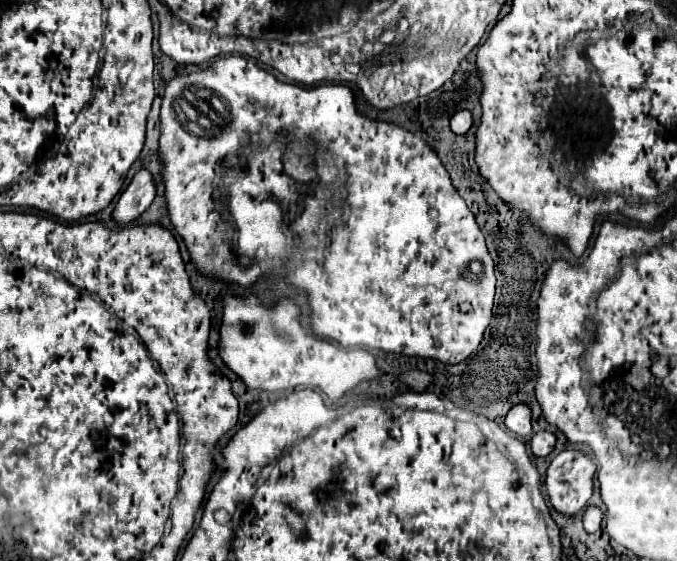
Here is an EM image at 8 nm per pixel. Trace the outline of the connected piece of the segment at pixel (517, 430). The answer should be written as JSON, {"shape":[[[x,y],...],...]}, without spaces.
{"shape":[[[516,404],[506,416],[506,426],[516,436],[530,438],[532,436],[532,424],[530,424],[530,410],[528,410],[528,406],[526,404]]]}

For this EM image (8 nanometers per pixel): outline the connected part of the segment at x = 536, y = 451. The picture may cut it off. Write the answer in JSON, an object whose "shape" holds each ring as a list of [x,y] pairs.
{"shape":[[[548,430],[534,434],[530,440],[530,448],[532,448],[532,454],[536,458],[546,458],[554,450],[554,446],[556,446],[556,436]]]}

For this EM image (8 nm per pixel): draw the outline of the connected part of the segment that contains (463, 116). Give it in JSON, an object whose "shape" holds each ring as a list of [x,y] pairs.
{"shape":[[[460,110],[450,120],[454,134],[466,134],[472,128],[472,114],[468,110]]]}

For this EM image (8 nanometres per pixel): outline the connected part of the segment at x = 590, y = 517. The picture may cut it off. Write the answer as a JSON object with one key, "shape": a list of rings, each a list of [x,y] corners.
{"shape":[[[588,506],[586,512],[584,512],[584,518],[582,518],[582,524],[584,524],[584,530],[588,534],[596,532],[600,528],[600,522],[602,522],[602,512],[600,508],[594,508],[594,506]]]}

